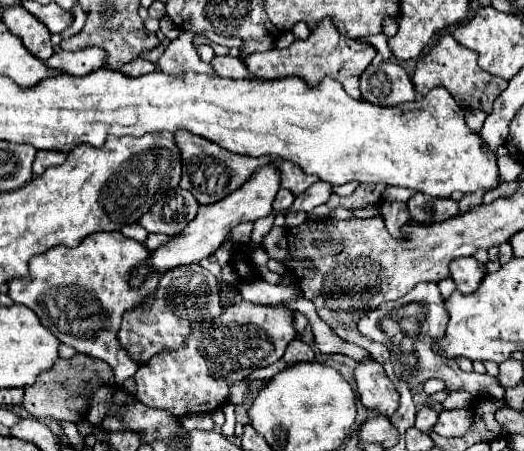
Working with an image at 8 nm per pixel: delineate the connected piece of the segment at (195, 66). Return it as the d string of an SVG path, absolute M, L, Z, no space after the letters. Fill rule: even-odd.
M181 31L181 34L165 48L165 52L157 60L157 68L163 72L185 72L185 70L195 70L203 74L215 74L211 64L205 64L193 44L195 34Z

